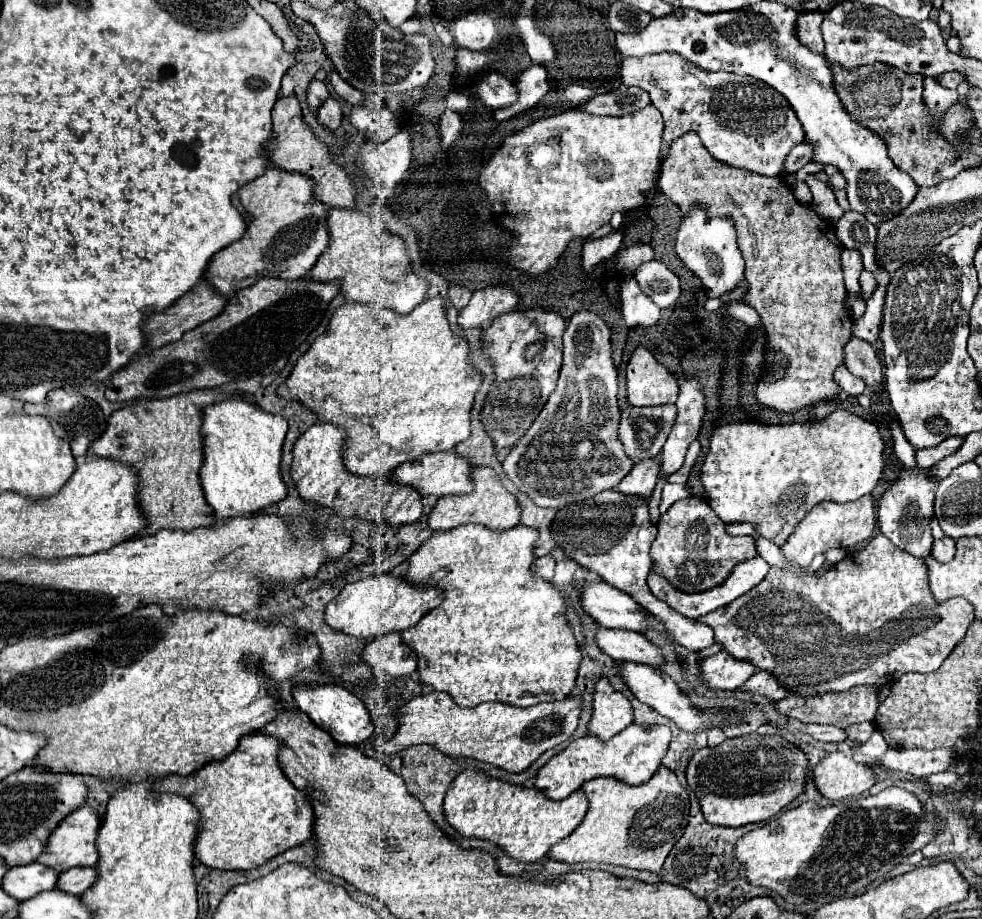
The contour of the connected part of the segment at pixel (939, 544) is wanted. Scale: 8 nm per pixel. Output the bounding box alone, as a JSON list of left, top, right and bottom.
[933,536,955,562]

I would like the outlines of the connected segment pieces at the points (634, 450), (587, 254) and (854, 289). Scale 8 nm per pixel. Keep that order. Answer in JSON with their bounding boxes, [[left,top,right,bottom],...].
[[619,406,677,462],[581,232,623,274],[841,250,863,294]]

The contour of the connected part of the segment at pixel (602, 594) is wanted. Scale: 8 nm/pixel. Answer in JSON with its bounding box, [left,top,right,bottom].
[575,580,647,632]

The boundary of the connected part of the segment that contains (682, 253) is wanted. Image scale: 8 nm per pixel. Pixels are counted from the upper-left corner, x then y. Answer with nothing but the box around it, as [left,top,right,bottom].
[675,204,743,298]

